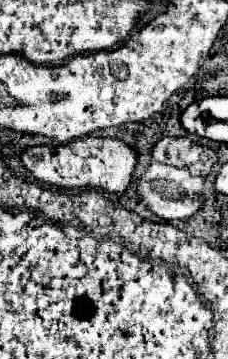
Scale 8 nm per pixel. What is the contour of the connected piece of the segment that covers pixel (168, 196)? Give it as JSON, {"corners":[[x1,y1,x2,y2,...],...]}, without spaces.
{"corners":[[152,161,146,167,144,175,136,179,136,191,140,201,144,201,144,205,160,219,166,219,166,221,188,219,192,213,202,209,202,181,204,181,202,177,190,175,188,169,178,169,172,165]]}

